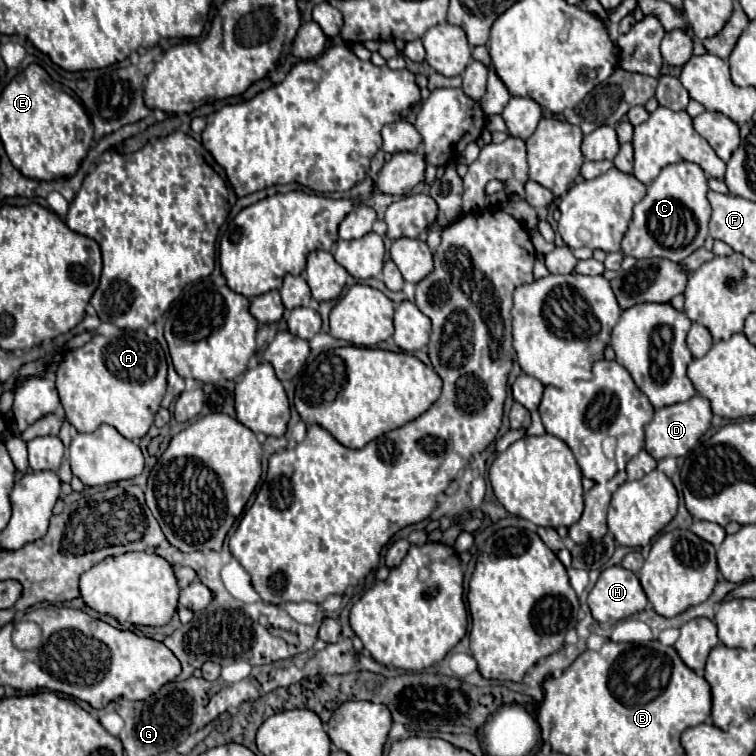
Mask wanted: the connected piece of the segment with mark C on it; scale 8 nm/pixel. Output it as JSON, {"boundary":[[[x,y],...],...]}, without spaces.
{"boundary":[[[680,161],[666,165],[660,175],[648,185],[646,197],[634,207],[634,219],[622,239],[622,253],[640,257],[666,257],[684,261],[690,253],[704,245],[710,221],[710,203],[706,199],[708,183],[700,165]]]}

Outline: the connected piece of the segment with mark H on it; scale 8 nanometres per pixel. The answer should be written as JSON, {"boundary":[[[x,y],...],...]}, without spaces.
{"boundary":[[[622,565],[604,569],[588,595],[588,607],[598,623],[616,623],[646,607],[648,599],[636,573]]]}

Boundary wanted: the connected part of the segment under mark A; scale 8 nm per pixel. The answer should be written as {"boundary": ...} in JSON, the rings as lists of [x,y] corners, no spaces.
{"boundary":[[[122,331],[116,337],[94,335],[86,345],[72,349],[56,369],[56,389],[60,393],[66,419],[80,431],[92,433],[102,423],[116,427],[126,439],[138,441],[152,427],[154,415],[160,409],[160,401],[166,393],[166,355],[158,341],[150,339],[144,331]]]}

